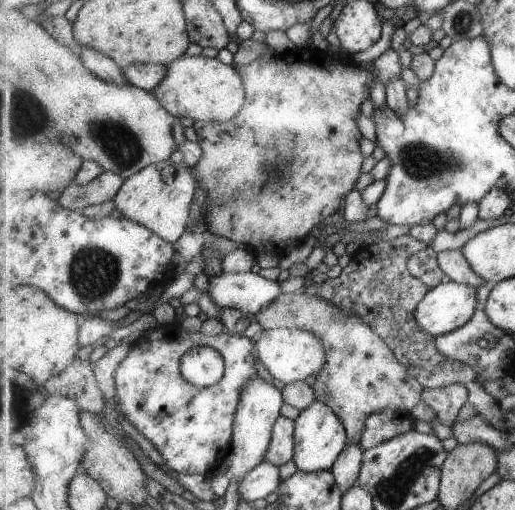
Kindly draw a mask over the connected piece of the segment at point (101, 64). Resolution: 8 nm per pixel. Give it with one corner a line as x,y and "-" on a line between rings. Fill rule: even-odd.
83,47
82,54
79,57
94,74
105,81
113,82
120,86
132,85
125,75
124,68
114,59
104,56
96,49

